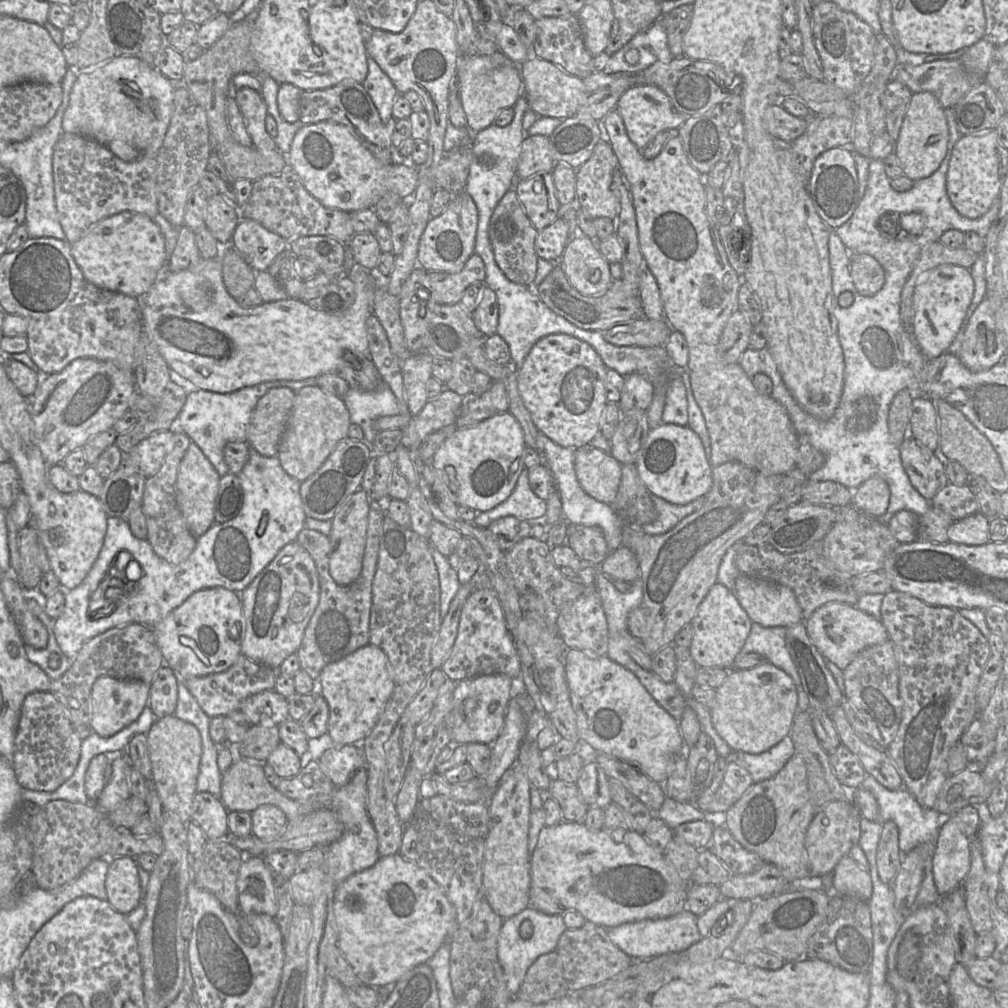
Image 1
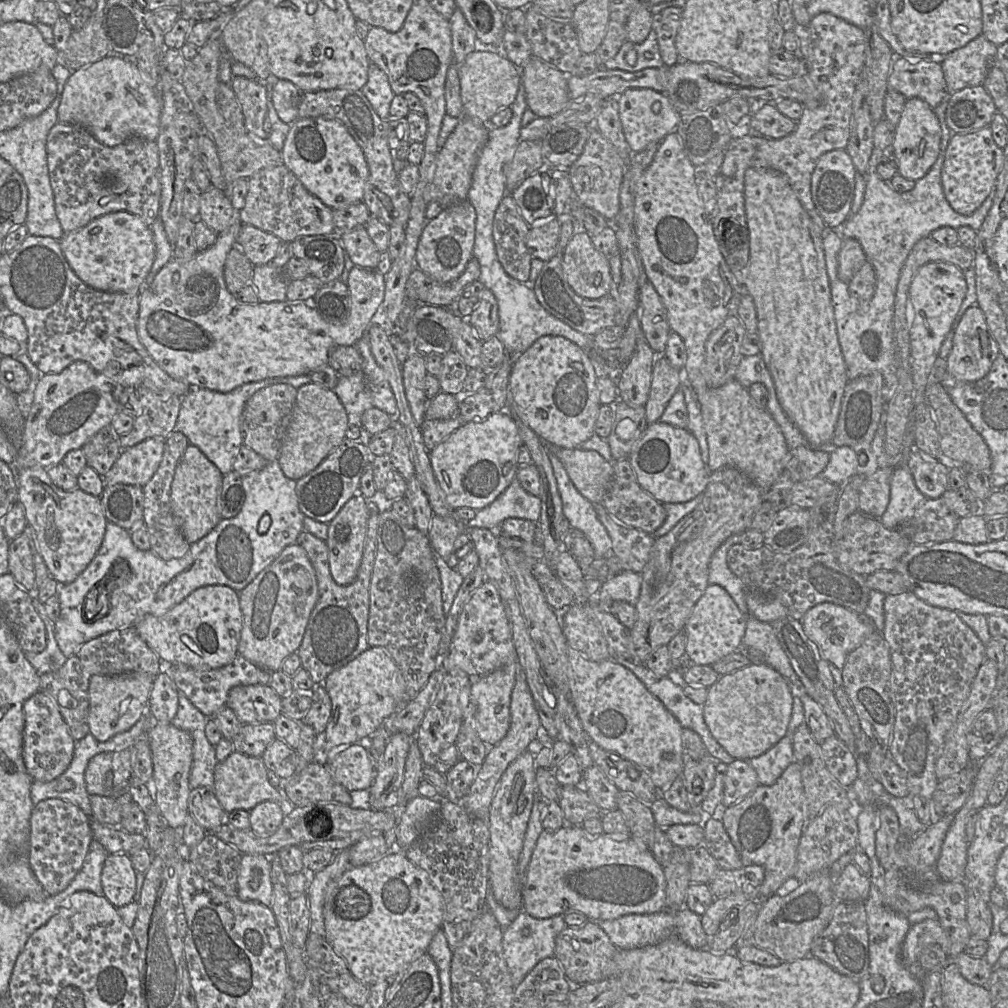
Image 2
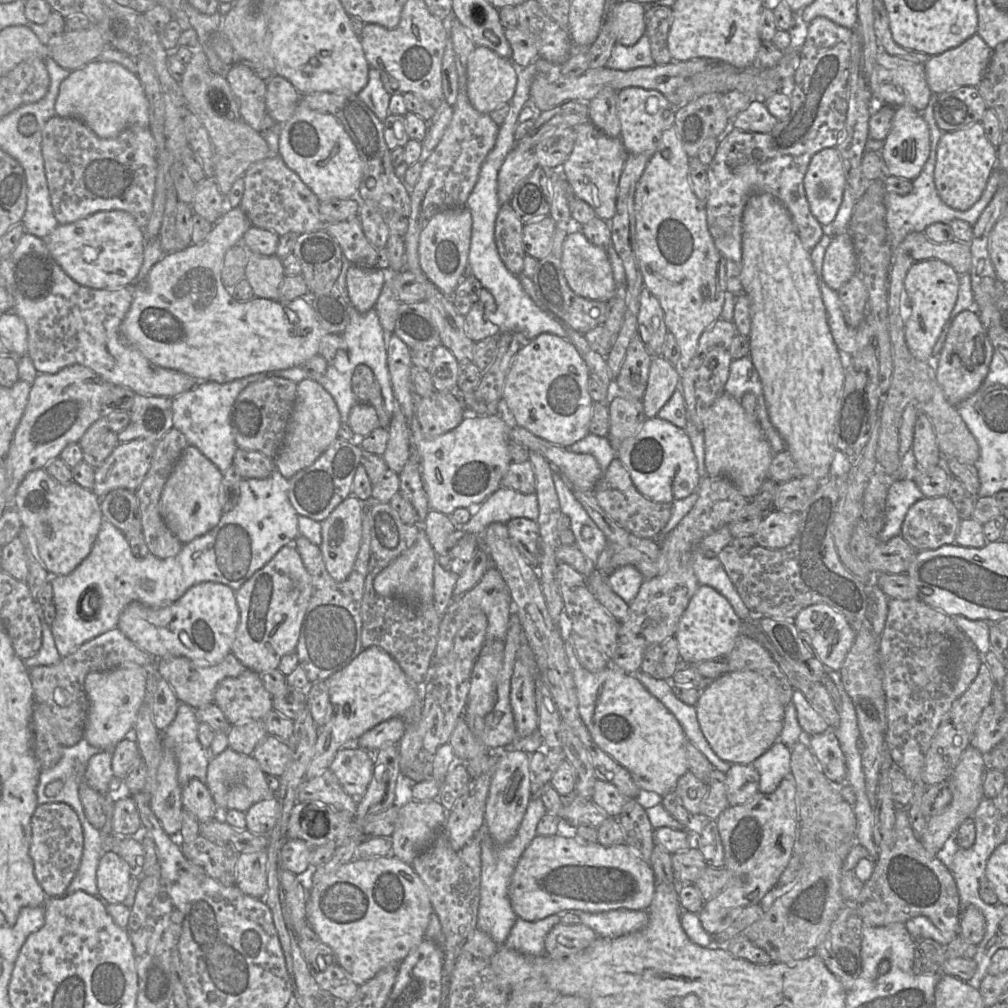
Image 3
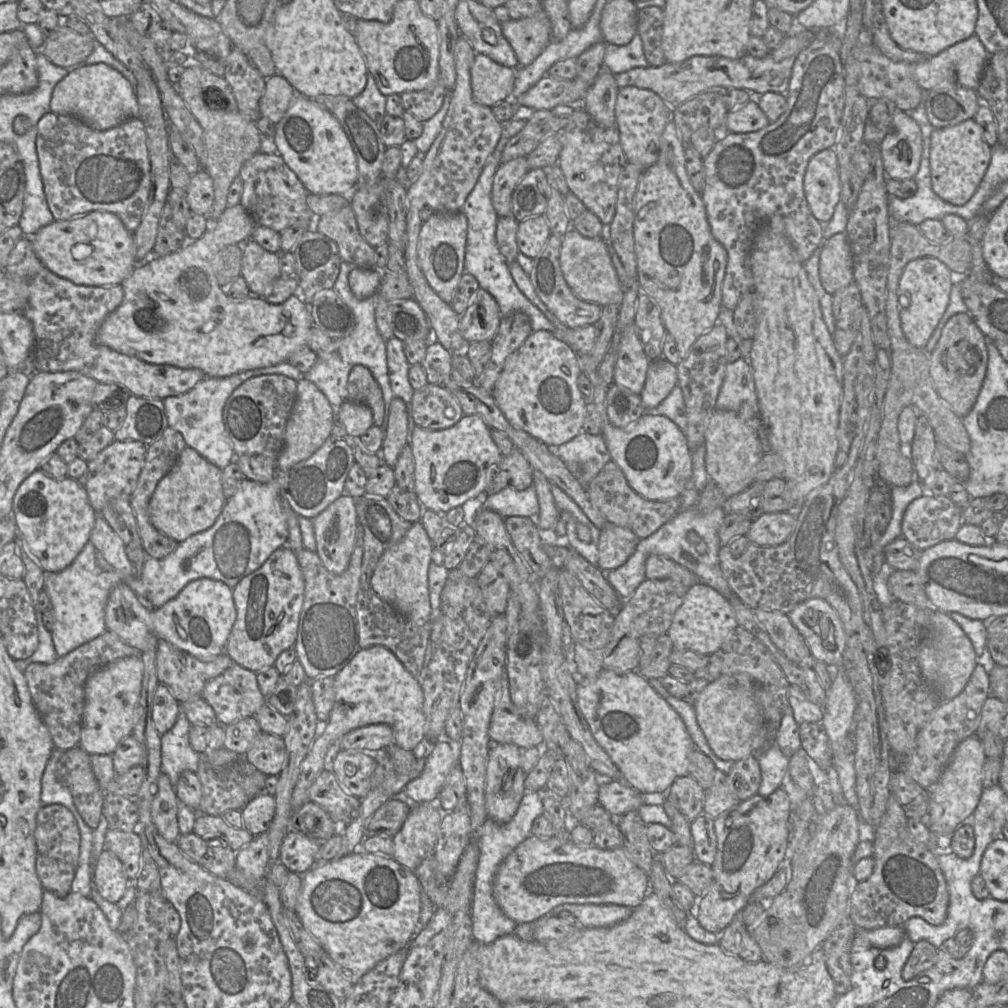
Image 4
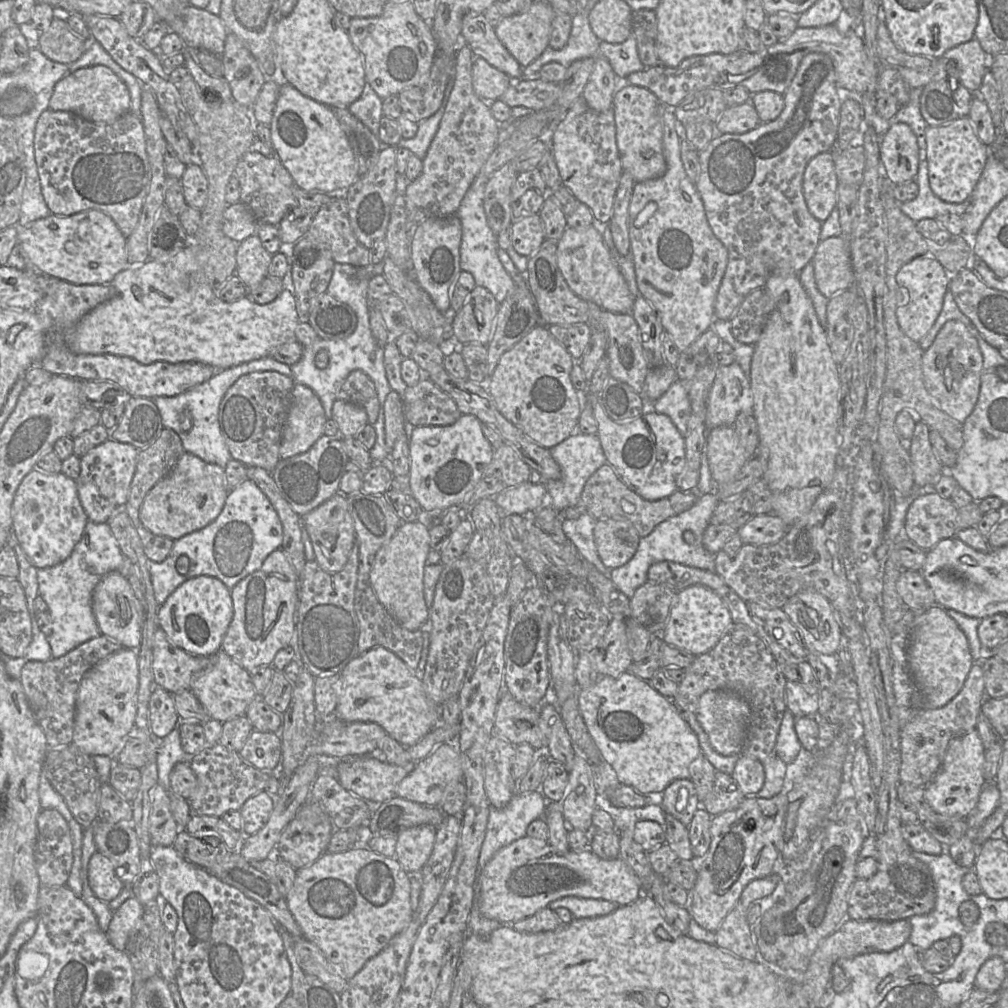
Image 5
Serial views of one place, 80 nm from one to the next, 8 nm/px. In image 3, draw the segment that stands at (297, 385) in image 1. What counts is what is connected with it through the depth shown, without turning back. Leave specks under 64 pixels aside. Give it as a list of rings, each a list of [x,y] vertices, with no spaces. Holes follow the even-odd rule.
[[[296,366],[260,372],[224,384],[200,381],[193,389],[172,399],[173,428],[183,433],[188,443],[198,448],[224,474],[233,465],[234,456],[238,449],[230,424],[232,406],[241,391],[250,383],[271,376],[289,379],[296,384],[307,378],[306,372],[300,366]]]

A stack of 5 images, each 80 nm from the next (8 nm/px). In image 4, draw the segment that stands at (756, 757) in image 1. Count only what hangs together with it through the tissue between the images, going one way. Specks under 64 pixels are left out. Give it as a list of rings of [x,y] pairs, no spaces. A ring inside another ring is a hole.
[[[773,743],[767,750],[757,752],[761,769],[761,784],[758,789],[760,796],[769,796],[782,786],[782,780],[788,772],[789,760],[779,746]]]

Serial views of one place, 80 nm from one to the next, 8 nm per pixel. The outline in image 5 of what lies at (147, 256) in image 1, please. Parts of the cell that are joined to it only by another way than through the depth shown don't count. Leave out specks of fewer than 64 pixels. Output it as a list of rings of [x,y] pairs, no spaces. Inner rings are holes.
[[[90,209],[69,216],[51,214],[25,226],[18,226],[16,251],[34,270],[72,284],[111,284],[114,277],[128,266],[126,243],[114,220],[100,210]]]

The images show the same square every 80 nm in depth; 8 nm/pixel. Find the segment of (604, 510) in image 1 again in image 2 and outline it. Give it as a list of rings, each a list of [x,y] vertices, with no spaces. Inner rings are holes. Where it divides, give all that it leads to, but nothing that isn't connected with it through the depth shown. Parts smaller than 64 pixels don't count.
[[[553,452],[549,459],[562,501],[562,512],[570,526],[582,531],[591,542],[595,558],[607,557],[611,553],[612,542],[599,521],[594,504],[583,497],[571,482],[563,464]]]

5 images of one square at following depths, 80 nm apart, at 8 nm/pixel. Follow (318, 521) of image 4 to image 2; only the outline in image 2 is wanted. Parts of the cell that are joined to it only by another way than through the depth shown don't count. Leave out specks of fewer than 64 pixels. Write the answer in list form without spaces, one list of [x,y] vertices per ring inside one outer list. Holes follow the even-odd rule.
[[[357,492],[328,523],[326,544],[328,547],[329,568],[333,580],[338,585],[351,584],[357,577],[367,532],[368,511],[366,503],[367,499]]]

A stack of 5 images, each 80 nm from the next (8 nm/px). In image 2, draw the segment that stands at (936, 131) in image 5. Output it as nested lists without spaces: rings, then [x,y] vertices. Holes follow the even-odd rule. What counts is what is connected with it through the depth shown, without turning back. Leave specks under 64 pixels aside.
[[[990,127],[967,134],[954,134],[946,148],[941,169],[941,183],[950,206],[962,215],[971,215],[996,187],[1003,163],[1003,149],[995,143]]]

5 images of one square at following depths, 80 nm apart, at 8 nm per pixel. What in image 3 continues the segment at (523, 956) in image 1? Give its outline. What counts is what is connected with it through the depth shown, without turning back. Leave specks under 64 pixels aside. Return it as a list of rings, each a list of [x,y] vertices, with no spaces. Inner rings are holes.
[[[558,914],[537,921],[517,918],[503,945],[528,956],[546,955],[545,937],[559,923]]]

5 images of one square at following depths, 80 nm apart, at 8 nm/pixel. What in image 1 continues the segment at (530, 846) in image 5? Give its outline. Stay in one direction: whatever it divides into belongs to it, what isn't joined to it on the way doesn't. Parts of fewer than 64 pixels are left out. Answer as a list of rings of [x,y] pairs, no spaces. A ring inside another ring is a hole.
[[[567,820],[554,826],[545,826],[530,859],[529,907],[549,915],[577,911],[586,921],[604,928],[646,919],[668,918],[685,910],[689,886],[668,863],[664,852],[655,849],[643,834],[634,830],[627,830],[621,842],[613,839],[611,831],[590,830],[584,823]]]

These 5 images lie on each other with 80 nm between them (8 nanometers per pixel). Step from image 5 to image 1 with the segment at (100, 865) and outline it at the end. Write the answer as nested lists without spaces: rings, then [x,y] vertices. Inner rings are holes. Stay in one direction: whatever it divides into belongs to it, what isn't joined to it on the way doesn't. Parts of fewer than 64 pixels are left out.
[[[116,856],[103,859],[110,859],[105,880],[107,901],[116,911],[127,915],[141,903],[141,882],[136,857]]]

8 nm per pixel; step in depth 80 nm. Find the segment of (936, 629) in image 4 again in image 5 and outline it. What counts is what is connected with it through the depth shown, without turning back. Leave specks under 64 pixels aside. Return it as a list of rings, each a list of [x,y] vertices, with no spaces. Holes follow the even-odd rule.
[[[934,604],[916,615],[909,640],[908,667],[928,709],[940,708],[962,689],[974,664],[967,637],[942,606]]]

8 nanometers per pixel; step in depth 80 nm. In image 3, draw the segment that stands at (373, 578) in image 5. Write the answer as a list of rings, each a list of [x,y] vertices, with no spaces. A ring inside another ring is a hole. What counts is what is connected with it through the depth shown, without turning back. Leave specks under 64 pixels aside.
[[[421,526],[414,544],[375,577],[375,591],[383,596],[401,598],[412,606],[433,602],[433,571],[436,559],[437,555]]]

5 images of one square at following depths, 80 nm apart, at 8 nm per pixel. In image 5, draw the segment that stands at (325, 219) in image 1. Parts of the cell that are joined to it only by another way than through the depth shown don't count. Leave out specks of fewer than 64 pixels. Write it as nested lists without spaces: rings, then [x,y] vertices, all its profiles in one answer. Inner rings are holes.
[[[248,151],[238,162],[234,175],[240,184],[240,201],[247,206],[259,223],[278,226],[290,210],[299,206],[293,194],[294,187],[297,186],[276,155],[264,156],[256,151]]]

